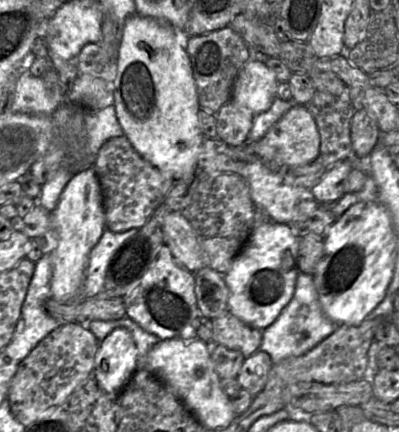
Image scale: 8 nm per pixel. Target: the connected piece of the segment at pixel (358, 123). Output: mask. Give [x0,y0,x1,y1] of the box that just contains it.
[351,109,380,157]

